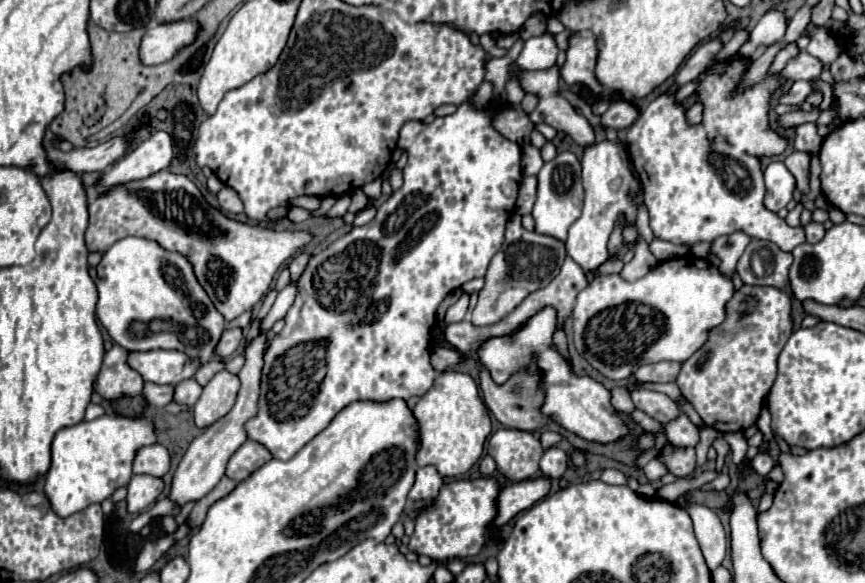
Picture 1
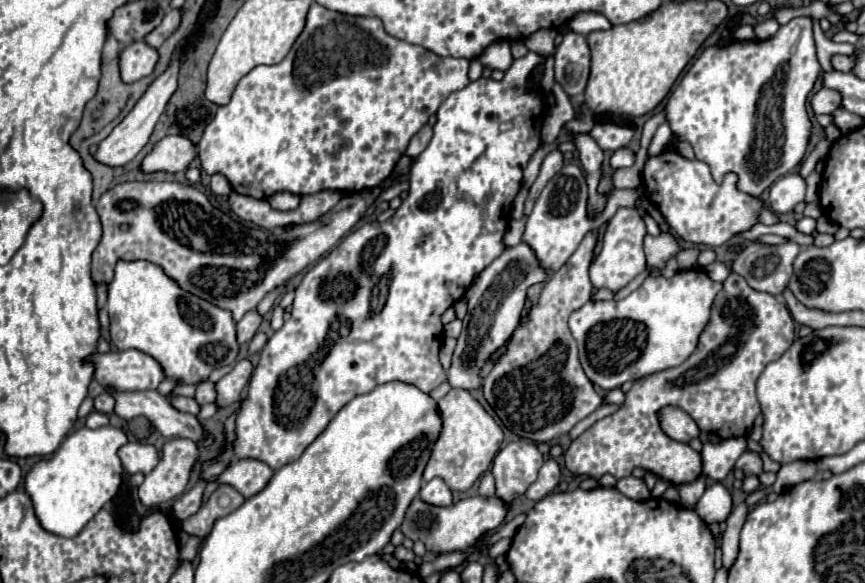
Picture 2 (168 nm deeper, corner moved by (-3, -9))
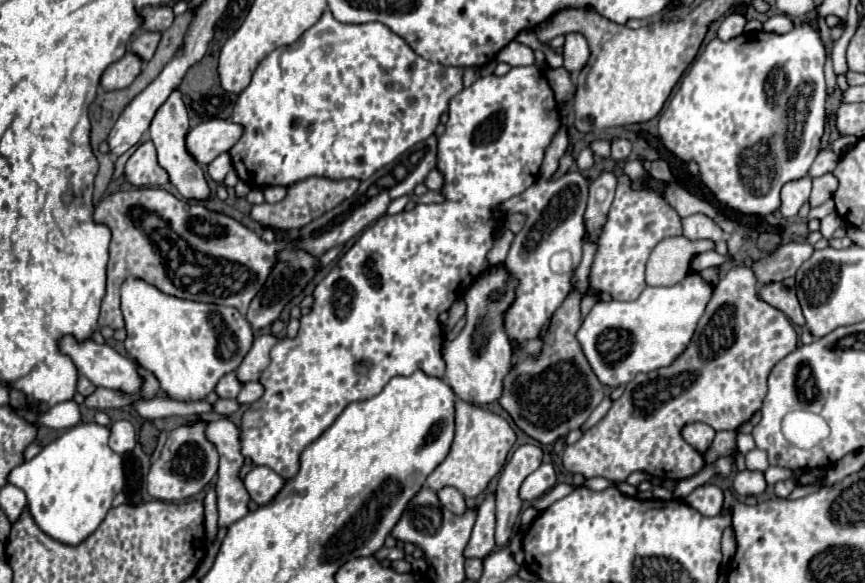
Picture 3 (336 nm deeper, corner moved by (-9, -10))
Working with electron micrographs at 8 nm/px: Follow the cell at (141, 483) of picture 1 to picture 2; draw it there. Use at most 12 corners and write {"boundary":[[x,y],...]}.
{"boundary":[[192,439],[166,441],[138,487],[146,507],[182,495],[198,457]]}

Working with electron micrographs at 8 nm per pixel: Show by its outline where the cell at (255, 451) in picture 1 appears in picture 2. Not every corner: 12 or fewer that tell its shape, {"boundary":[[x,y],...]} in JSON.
{"boundary":[[236,459],[218,481],[248,499],[274,471],[262,461]]}

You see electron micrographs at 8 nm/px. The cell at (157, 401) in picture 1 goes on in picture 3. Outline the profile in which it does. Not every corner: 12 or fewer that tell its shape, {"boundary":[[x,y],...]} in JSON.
{"boundary":[[216,400],[212,410],[228,416],[240,408],[236,400]]}

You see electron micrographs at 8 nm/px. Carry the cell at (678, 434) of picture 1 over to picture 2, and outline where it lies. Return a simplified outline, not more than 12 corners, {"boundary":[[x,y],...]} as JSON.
{"boundary":[[748,437],[706,443],[704,475],[722,481],[746,451]]}

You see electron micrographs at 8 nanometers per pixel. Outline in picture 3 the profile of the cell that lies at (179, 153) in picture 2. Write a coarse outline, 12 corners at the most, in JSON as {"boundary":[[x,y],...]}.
{"boundary":[[208,120],[186,134],[186,150],[210,164],[240,138],[242,126]]}

